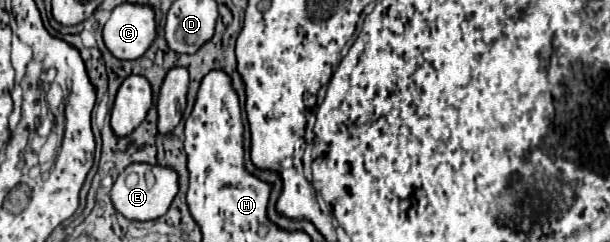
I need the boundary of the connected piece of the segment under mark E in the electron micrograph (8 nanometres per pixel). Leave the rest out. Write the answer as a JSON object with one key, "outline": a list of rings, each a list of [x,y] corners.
{"outline":[[[129,164],[111,188],[111,200],[117,212],[131,220],[155,220],[163,216],[179,192],[179,174],[173,168],[151,164]]]}

